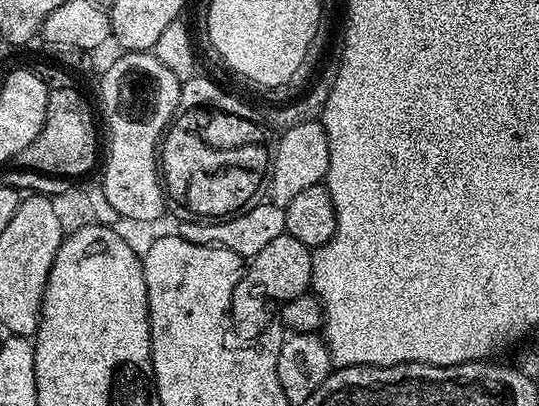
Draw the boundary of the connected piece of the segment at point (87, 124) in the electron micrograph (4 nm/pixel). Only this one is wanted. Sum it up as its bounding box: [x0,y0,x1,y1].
[17,88,100,178]

